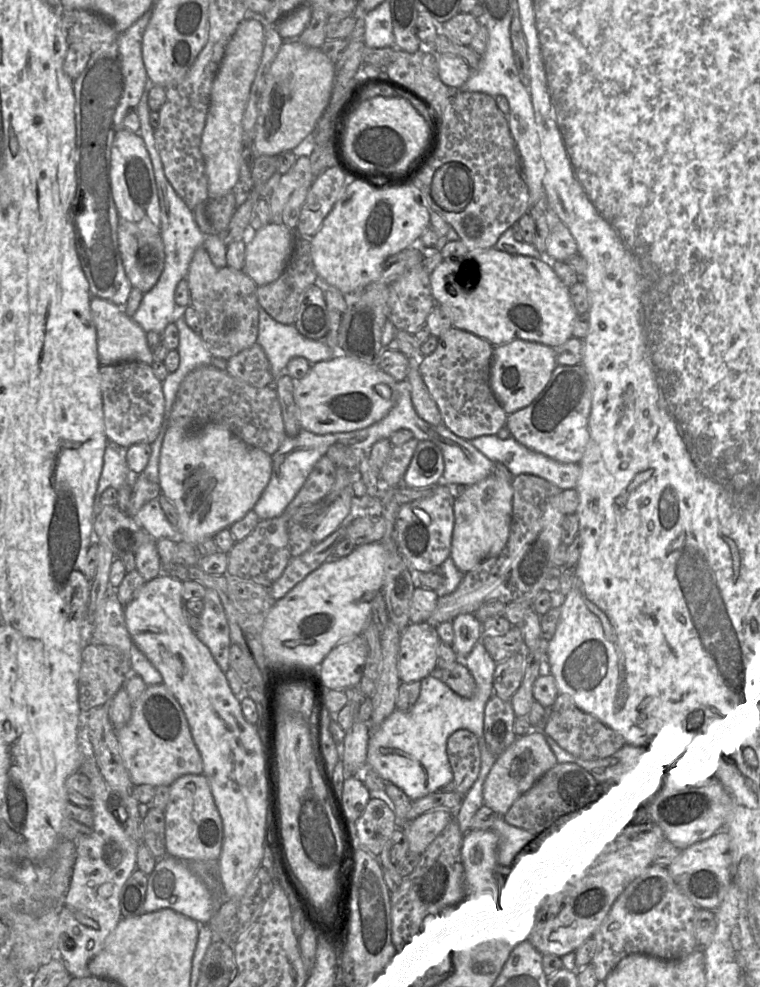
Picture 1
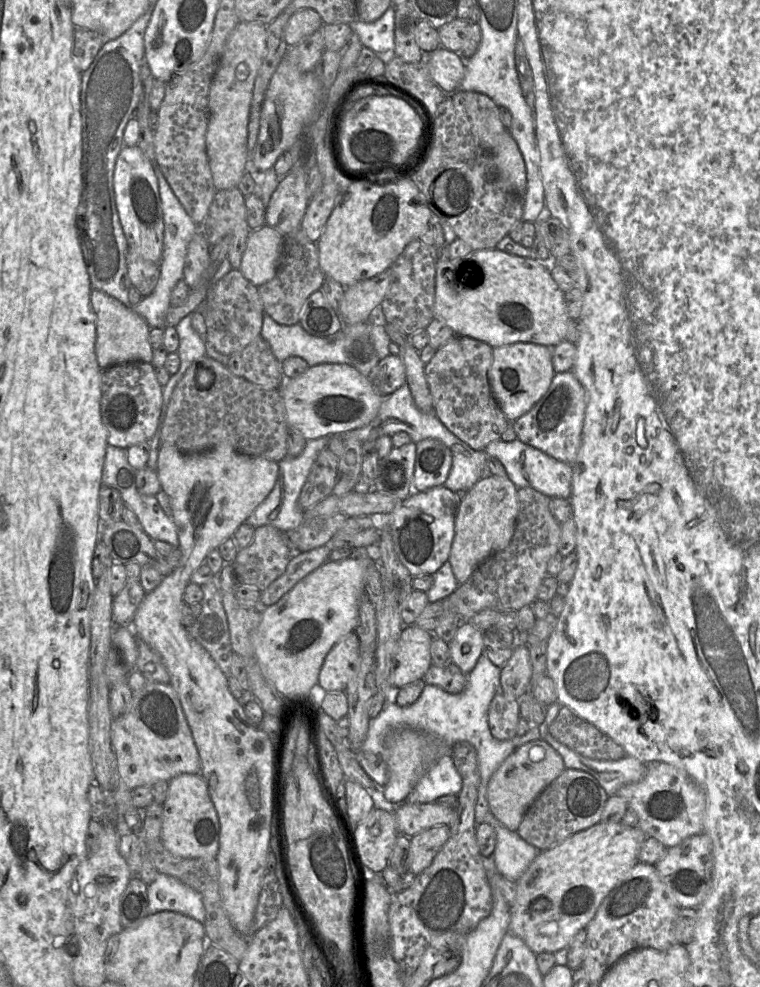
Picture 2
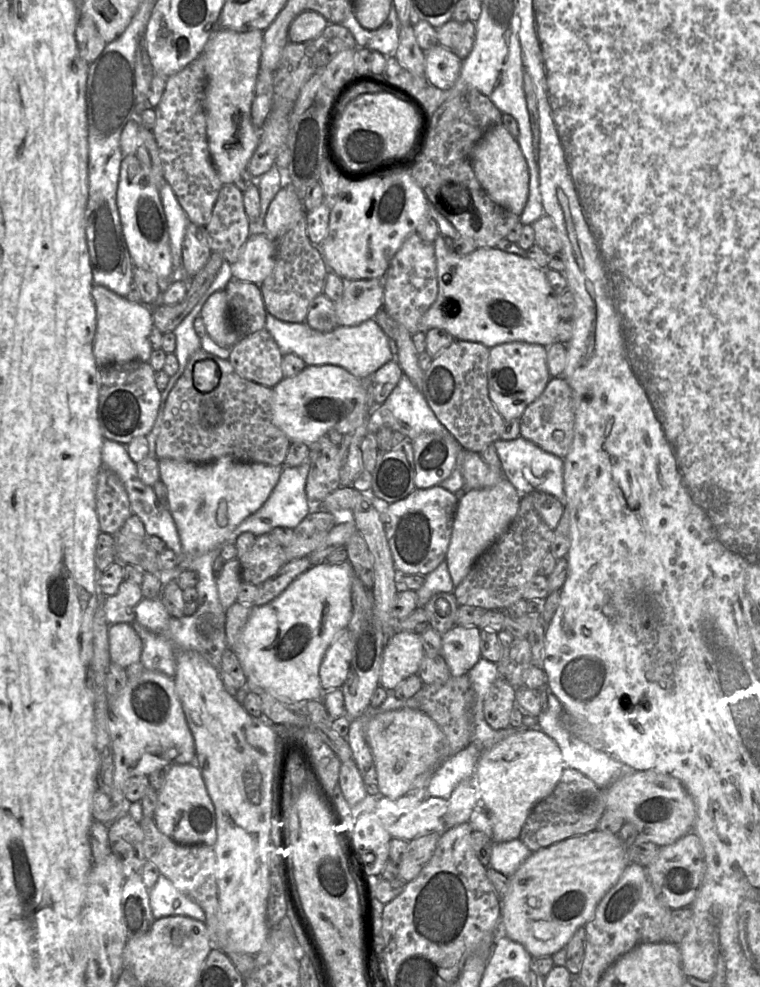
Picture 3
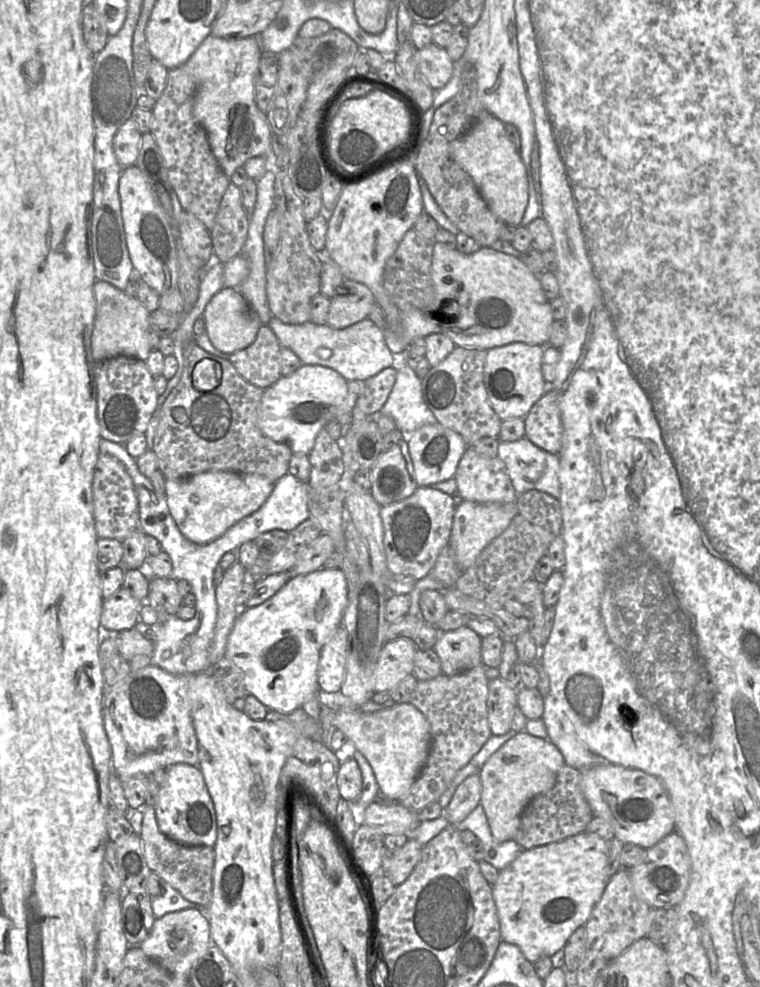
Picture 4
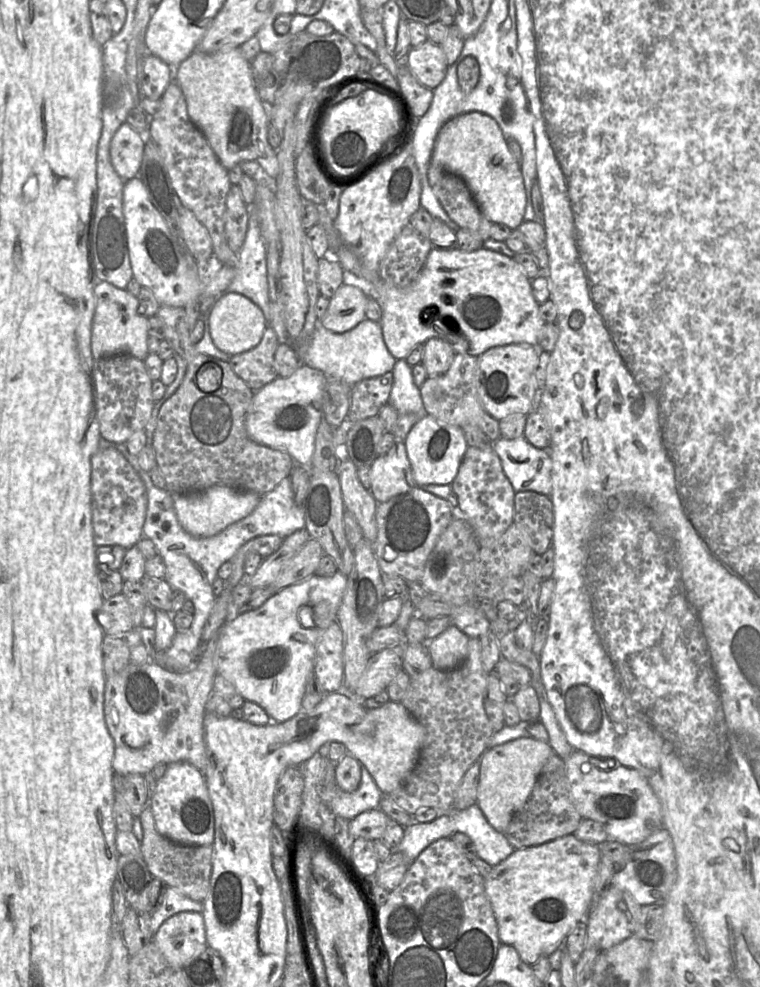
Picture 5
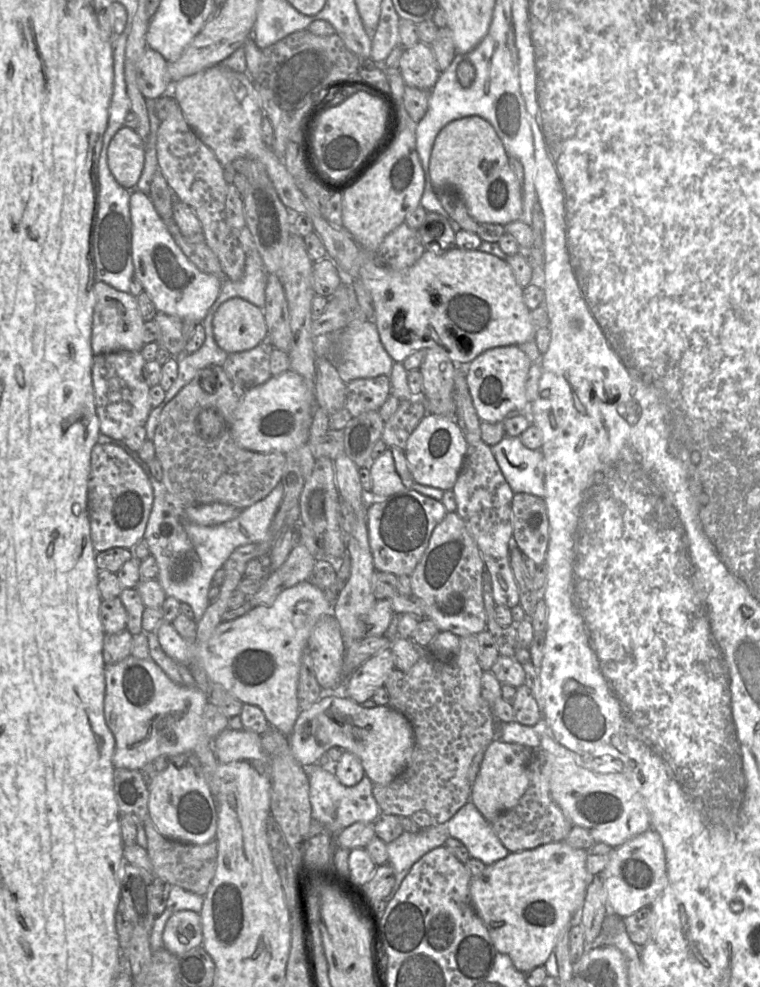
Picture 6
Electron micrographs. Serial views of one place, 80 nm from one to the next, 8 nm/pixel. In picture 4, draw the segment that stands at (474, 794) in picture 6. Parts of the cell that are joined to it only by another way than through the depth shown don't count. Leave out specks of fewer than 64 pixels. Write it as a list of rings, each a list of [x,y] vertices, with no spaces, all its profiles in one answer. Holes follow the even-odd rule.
[[[525,731],[505,742],[488,758],[479,773],[480,803],[497,842],[515,837],[526,806],[534,797],[554,787],[558,772],[564,765],[562,753],[548,738],[539,738]]]

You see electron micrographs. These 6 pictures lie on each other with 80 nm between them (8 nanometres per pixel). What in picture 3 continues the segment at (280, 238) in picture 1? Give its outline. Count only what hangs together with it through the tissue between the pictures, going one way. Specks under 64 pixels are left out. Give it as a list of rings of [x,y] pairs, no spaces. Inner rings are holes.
[[[265,232],[251,234],[238,260],[230,264],[232,277],[260,285],[274,268],[278,245]]]

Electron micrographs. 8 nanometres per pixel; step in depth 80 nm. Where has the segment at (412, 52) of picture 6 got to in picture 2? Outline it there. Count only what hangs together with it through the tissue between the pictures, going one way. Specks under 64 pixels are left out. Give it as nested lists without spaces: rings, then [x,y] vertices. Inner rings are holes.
[[[443,46],[426,54],[425,65],[434,82],[445,93],[454,93],[466,73],[466,60],[458,52]]]

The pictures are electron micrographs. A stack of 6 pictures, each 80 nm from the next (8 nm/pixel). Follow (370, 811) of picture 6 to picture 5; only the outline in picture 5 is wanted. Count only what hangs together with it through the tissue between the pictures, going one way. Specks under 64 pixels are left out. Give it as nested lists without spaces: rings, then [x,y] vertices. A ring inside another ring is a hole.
[[[361,764],[361,782],[353,792],[341,790],[337,784],[331,788],[323,788],[322,799],[336,815],[352,820],[362,812],[379,808],[382,792],[367,768]]]

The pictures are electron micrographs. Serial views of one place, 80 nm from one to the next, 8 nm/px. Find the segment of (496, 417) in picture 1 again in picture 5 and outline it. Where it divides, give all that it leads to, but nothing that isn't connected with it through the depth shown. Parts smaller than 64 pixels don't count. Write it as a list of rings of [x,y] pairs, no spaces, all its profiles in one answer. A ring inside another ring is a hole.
[[[456,354],[450,368],[440,376],[428,377],[420,392],[428,415],[459,427],[475,424],[494,442],[501,437],[499,421],[486,412],[478,393],[478,357]]]

